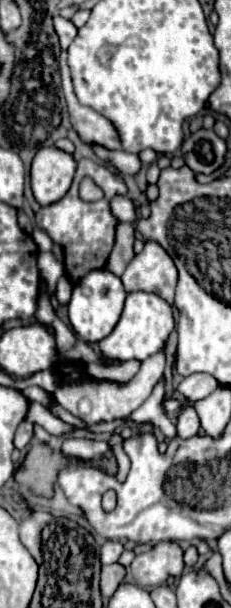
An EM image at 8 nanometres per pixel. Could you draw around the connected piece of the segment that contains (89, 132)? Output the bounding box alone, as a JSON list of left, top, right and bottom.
[61,55,121,149]

